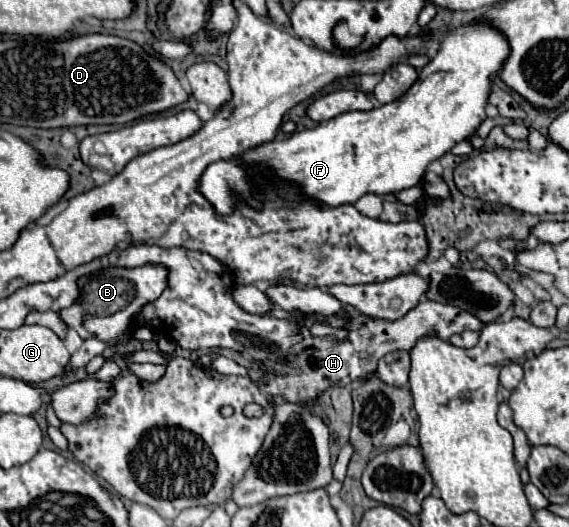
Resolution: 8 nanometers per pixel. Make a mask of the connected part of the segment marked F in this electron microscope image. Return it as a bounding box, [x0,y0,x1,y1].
[197,26,509,216]

